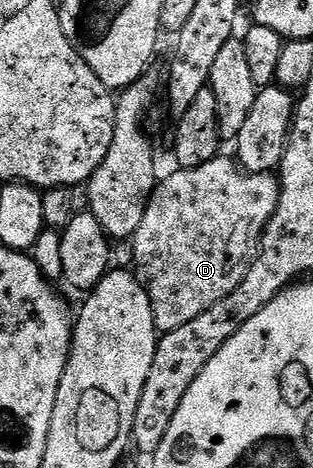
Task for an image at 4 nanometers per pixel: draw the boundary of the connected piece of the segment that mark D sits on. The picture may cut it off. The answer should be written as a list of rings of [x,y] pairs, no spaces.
[[[215,158],[209,160],[207,164],[201,164],[195,168],[182,168],[177,170],[178,172],[172,173],[163,184],[161,181],[155,187],[148,206],[144,210],[144,222],[140,222],[136,234],[132,237],[132,245],[134,244],[132,271],[148,294],[148,302],[152,302],[152,318],[159,333],[165,334],[172,330],[180,330],[180,326],[188,326],[188,322],[192,322],[192,318],[200,318],[200,314],[204,314],[204,310],[216,306],[216,302],[220,302],[220,298],[228,298],[228,294],[232,294],[232,290],[236,290],[236,286],[240,286],[244,274],[250,268],[250,261],[254,259],[254,254],[258,250],[258,243],[262,241],[264,230],[278,205],[280,180],[277,175],[268,172],[246,172],[241,174],[242,176],[228,177],[226,185],[222,188],[222,164],[220,161],[221,159]]]

